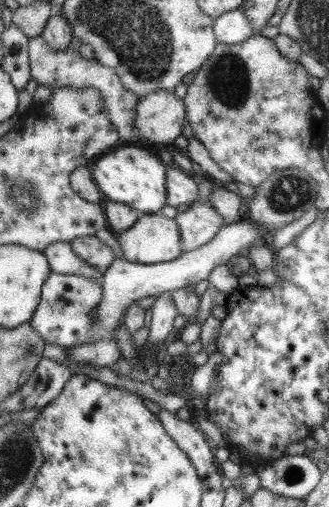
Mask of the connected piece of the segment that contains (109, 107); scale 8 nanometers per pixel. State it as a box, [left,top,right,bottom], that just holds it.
[28,36,141,145]

